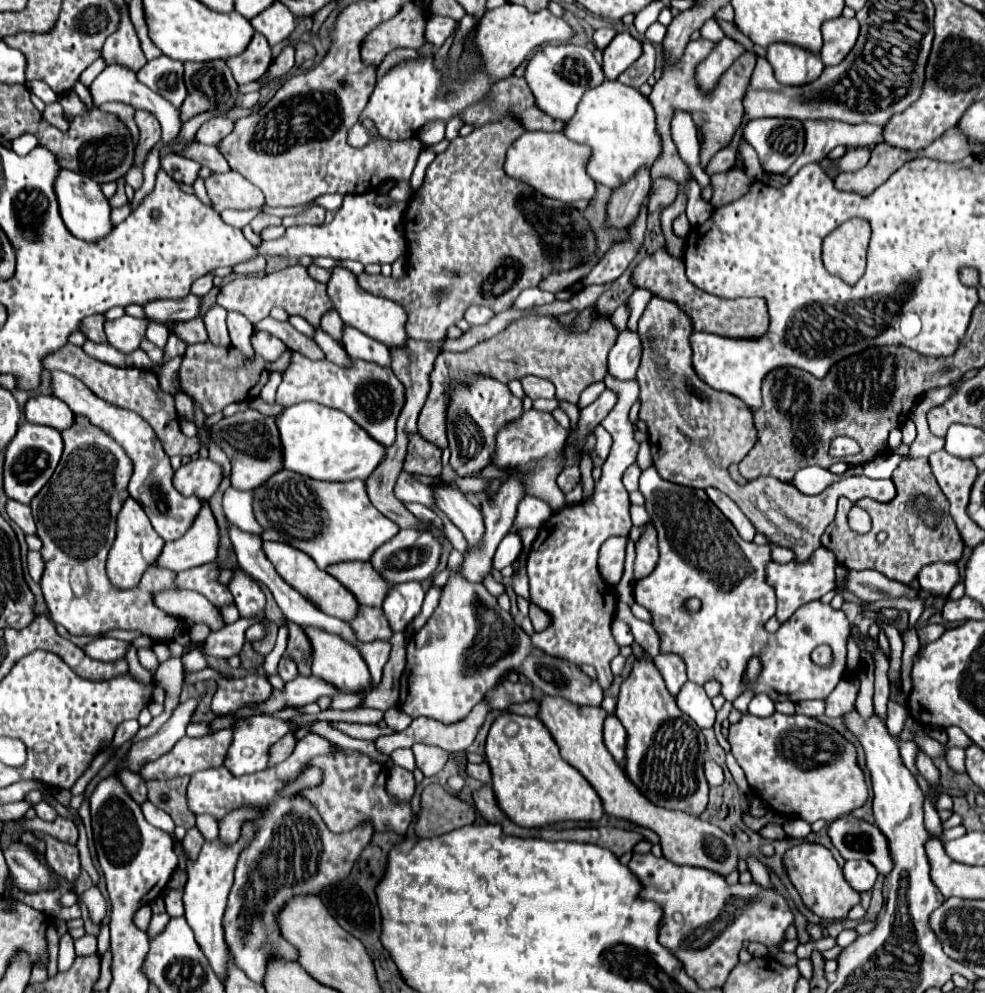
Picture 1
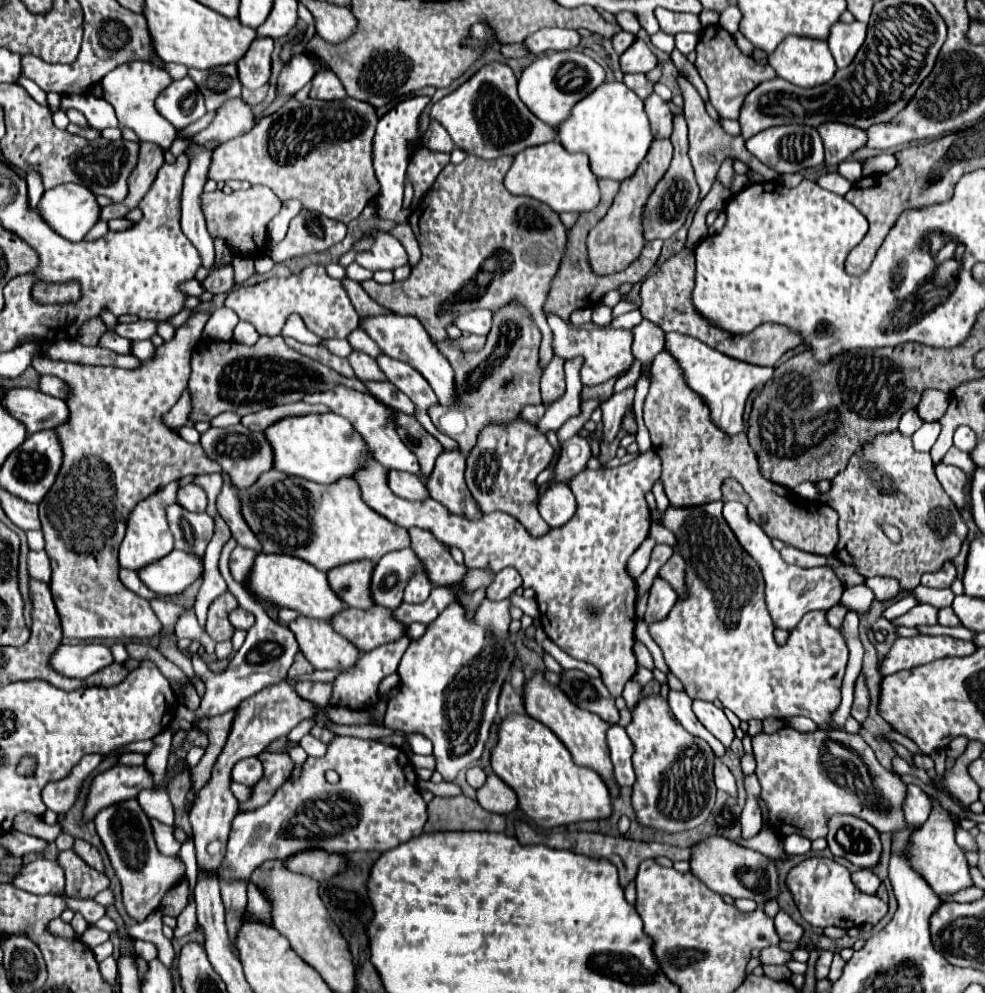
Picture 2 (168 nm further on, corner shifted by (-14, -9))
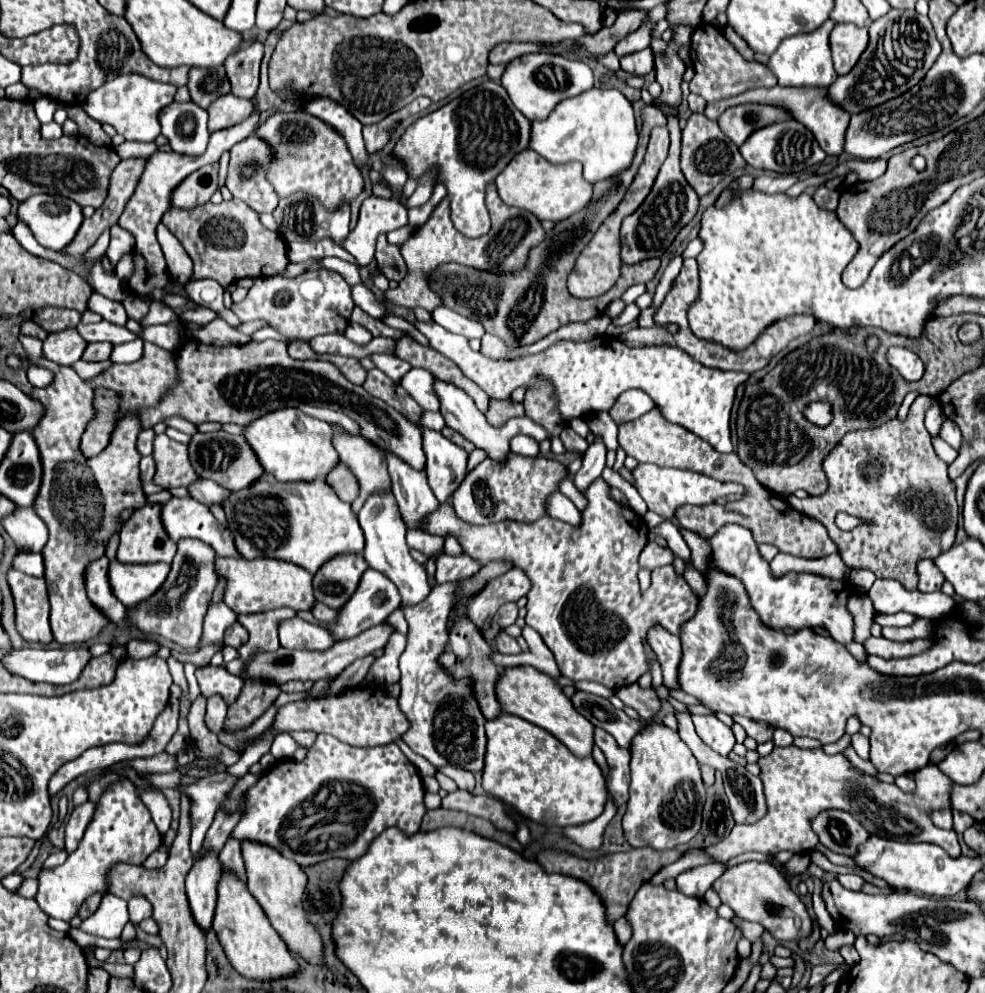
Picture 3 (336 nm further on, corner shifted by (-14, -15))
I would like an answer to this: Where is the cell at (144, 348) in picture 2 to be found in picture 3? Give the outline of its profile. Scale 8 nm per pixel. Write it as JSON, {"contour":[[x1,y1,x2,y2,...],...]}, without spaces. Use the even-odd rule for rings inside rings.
{"contour":[[133,340,127,344,117,344,113,348,111,360,115,362,135,362,143,354,143,340]]}

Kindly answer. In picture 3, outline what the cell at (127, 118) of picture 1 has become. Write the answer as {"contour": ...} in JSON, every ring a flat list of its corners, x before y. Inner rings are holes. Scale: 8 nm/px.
{"contour":[[123,74,91,92,83,104,83,110,97,122,111,124,117,130,117,134,121,134,125,140,155,142,155,138,161,134,157,114,161,108,173,102,175,90,175,86,155,82,139,74]]}

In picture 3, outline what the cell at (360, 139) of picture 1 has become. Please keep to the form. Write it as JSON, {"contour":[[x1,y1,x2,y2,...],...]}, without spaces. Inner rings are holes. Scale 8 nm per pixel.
{"contour":[[369,196,359,212,359,222,353,232,341,244,357,258,359,266,367,266,375,254,375,240,379,234,387,234,407,224,407,208,393,198]]}

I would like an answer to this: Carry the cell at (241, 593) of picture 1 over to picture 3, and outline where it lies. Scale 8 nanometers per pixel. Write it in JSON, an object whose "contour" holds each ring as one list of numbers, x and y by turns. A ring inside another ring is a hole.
{"contour":[[189,496,171,498,167,504,163,504,161,520,169,538,173,538,175,542,187,536,199,538,211,544,217,556,241,558,239,552,235,552,235,542,231,540,231,532,225,530,221,524,217,524,215,516,205,504,199,504]]}

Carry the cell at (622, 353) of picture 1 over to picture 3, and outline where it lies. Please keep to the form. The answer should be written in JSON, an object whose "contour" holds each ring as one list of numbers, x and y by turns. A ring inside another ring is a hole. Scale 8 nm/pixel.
{"contour":[[595,436,595,442,589,446,589,450,583,456,583,468,575,474,573,482,575,486,583,492,595,478,601,476,605,468,605,458,607,458,607,446,601,436]]}

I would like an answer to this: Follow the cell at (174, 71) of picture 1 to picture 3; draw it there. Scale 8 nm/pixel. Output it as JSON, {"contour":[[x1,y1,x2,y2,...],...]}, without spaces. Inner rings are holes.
{"contour":[[193,100,175,102,163,112,159,112,159,122,163,134,169,138,169,144,175,152,199,156,207,148,207,112,199,108]]}

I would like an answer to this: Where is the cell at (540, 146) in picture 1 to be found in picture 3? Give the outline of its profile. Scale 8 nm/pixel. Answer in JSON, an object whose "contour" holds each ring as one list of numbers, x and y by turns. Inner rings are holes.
{"contour":[[531,148,519,152,495,178,495,182,499,188,499,196,507,206,529,210,539,216,539,220,565,220,567,216,573,216,575,212,587,208,593,196,593,184,583,180,583,166,579,162,551,164,549,160,543,160,543,156,539,156,537,152,531,152]]}

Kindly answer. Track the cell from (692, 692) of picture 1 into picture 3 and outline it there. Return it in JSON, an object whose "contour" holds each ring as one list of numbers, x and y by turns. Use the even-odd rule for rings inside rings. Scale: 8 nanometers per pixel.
{"contour":[[707,714,707,716,693,716,693,724,701,740,711,746,715,752,727,756,733,746,735,746,735,736,729,726,725,726,717,716]]}

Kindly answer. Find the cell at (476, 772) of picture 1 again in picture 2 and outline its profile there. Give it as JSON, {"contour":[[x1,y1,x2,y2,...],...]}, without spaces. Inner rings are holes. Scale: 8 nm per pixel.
{"contour":[[479,766,469,768,467,770,467,782,473,788,481,788,485,784,485,772,483,772,483,768,479,768]]}

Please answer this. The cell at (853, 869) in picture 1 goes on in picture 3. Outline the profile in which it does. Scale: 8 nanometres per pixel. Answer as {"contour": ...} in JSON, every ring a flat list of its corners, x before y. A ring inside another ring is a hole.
{"contour":[[841,874,841,876,837,876,837,880,841,882,841,886,845,886,847,890,853,890,853,892,861,890,865,886,865,880,857,874]]}

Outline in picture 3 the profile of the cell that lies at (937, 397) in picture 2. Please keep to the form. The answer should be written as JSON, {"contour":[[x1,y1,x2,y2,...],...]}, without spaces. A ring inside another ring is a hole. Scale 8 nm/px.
{"contour":[[921,394,911,404,911,410,905,422,895,418,873,430,849,432,823,462,825,474,829,478,827,492,823,496,811,496,805,500,787,498,787,502,791,502,791,508,827,526,831,540,839,548,839,556,849,568,865,568,865,570,871,570,877,578,899,580,907,590,915,590,919,584,915,562,925,560,925,558,933,560,933,556,939,556,941,552,951,548,955,542,955,532,957,532,959,514,957,514,957,502,955,502,955,484,947,476,947,464,935,454,931,446,931,436,925,428,925,412,933,404,937,404,933,396],[839,512,847,512,857,518,867,518,873,524,857,526,851,532,839,530,835,526,835,516]]}

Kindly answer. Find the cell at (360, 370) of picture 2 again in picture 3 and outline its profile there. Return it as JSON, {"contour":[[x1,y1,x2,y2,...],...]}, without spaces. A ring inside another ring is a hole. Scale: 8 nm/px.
{"contour":[[377,368,369,370,367,372,367,378,363,382,363,388,375,396,375,398,381,398,383,402,391,404,397,412,405,414,411,422,419,422,419,416,421,416,421,406,403,390,401,384,395,384,391,378,387,378,383,372,379,372]]}

